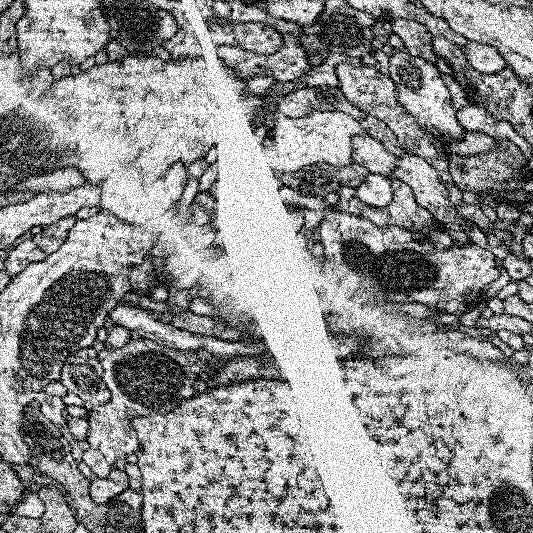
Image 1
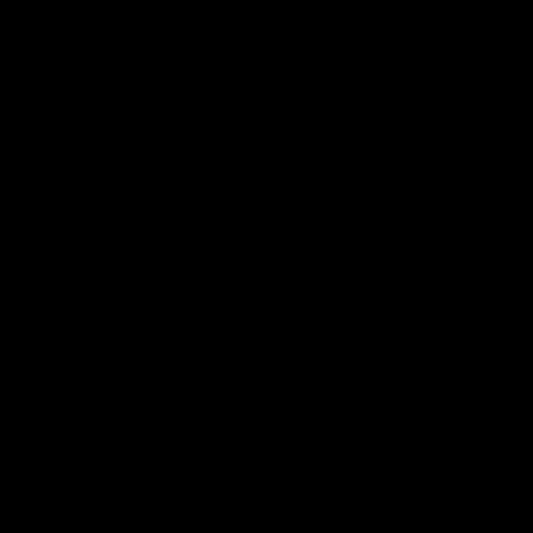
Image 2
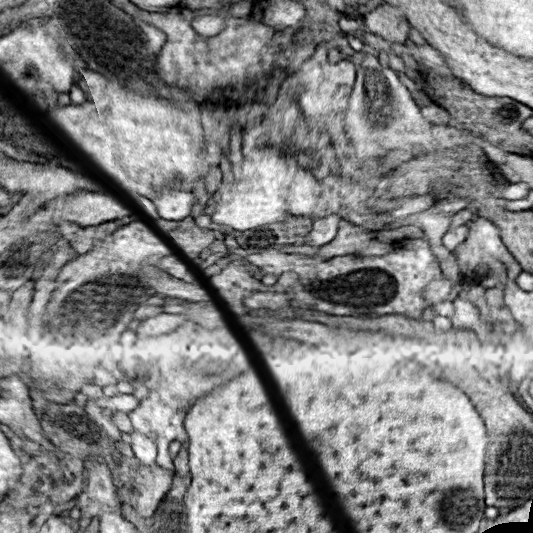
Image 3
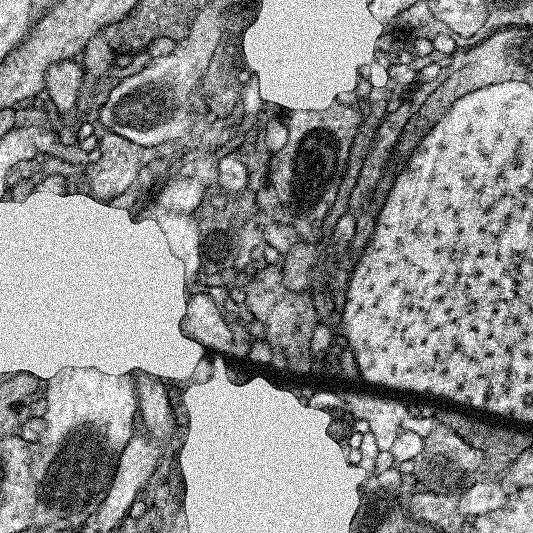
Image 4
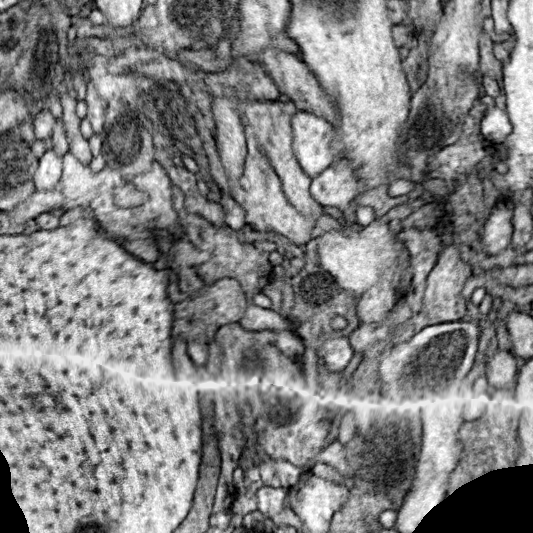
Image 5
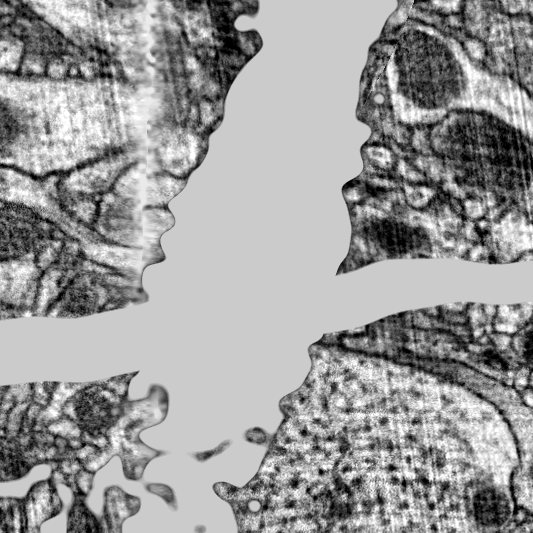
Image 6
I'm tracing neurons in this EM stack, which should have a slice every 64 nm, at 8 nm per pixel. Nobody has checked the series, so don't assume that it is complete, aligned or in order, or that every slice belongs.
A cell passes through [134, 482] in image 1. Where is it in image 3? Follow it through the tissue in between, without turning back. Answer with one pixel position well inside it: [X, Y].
[181, 465]

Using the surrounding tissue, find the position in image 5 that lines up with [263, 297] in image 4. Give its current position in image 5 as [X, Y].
[252, 264]

